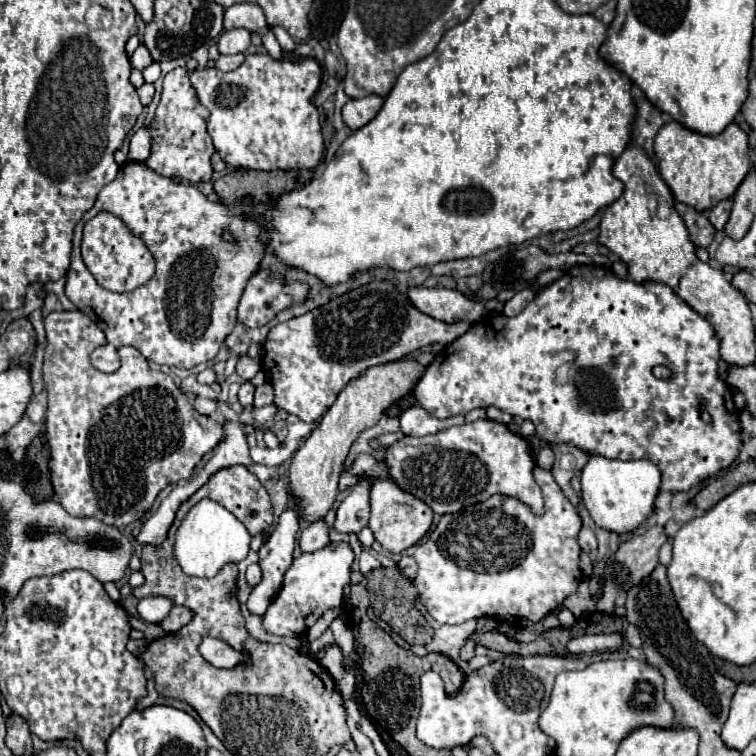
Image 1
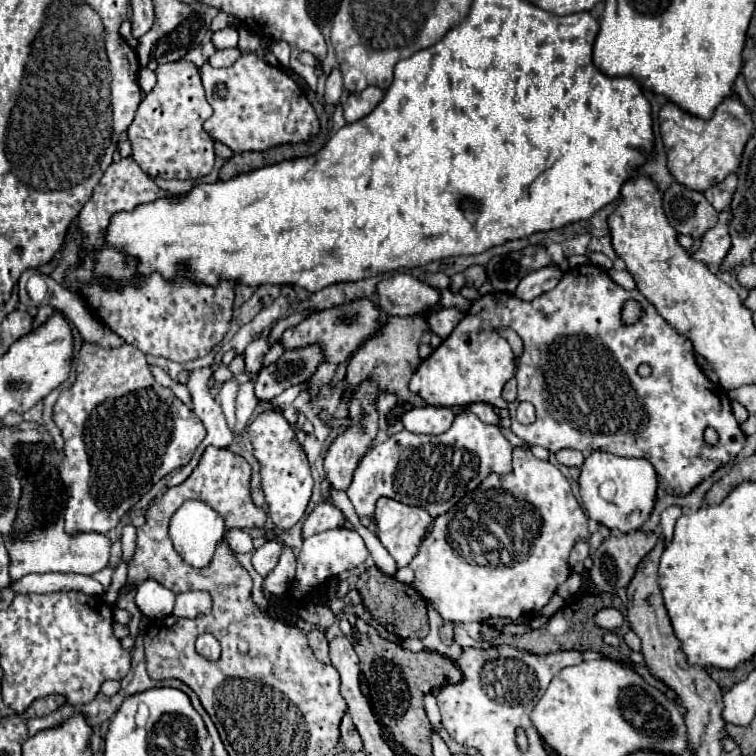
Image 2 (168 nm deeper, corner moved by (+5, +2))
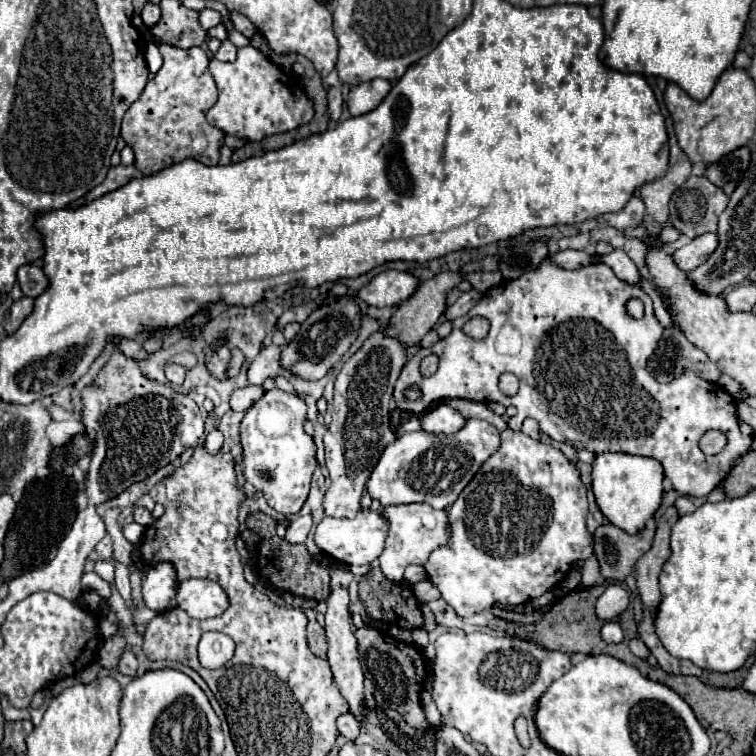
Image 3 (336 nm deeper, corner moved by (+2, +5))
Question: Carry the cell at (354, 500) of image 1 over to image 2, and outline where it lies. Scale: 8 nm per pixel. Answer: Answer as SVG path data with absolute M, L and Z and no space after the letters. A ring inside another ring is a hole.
M474 413L456 415L452 427L442 435L416 435L400 431L388 441L370 449L354 471L354 479L346 489L358 517L372 517L378 497L390 497L406 505L426 509L438 517L452 509L464 495L474 491L490 473L512 471L512 445L498 427L482 423Z

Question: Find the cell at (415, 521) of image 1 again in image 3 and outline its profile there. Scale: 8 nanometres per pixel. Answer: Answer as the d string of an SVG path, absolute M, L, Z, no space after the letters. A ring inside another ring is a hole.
M401 504L401 506L387 506L385 516L389 518L391 524L385 550L378 561L384 576L393 582L403 580L403 572L407 568L407 556L409 564L423 564L435 548L449 544L447 510L435 510L429 504Z

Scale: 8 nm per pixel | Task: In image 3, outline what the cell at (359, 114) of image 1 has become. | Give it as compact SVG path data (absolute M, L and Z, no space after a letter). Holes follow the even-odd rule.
M375 78L371 82L353 86L347 98L351 116L361 116L375 110L381 104L381 100L389 94L389 90L391 90L391 82L385 78Z

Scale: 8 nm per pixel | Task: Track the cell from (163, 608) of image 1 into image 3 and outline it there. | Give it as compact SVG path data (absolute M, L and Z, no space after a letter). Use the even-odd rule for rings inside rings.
M159 562L147 570L143 580L143 600L151 610L165 612L177 606L177 572L171 562Z

